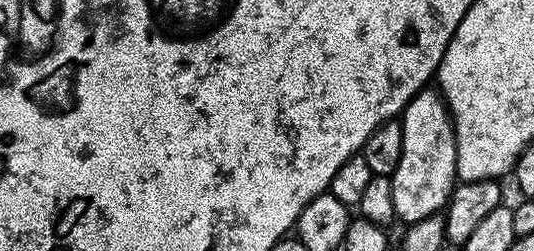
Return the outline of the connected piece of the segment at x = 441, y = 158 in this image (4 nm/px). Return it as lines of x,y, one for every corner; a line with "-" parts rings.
426,86
417,92
399,119
403,126
403,158
399,158
399,166
391,179
395,217
398,221
402,220
402,225
408,226
428,216
438,215
448,204
449,196
458,183
457,147
449,107
440,91
432,87

